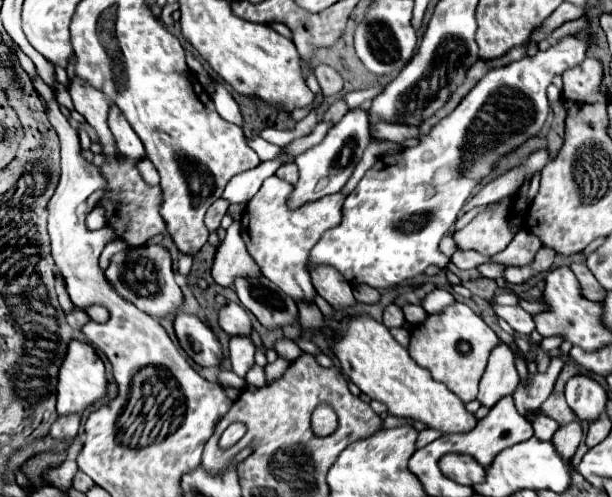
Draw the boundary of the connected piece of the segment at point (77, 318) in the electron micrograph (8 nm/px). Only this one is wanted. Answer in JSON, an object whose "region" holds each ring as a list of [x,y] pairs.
{"region":[[[73,306],[73,312],[67,314],[67,322],[71,328],[81,328],[83,324],[89,322],[89,314],[85,312],[87,308],[79,308],[79,306]]]}

